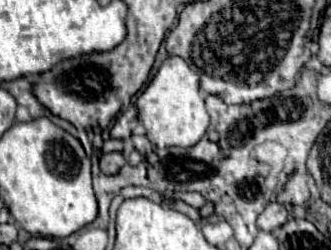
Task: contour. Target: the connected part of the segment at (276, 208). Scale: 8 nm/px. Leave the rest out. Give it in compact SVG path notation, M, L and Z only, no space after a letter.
M270 203L264 209L264 213L258 217L258 227L266 233L272 233L272 231L276 231L278 227L282 227L286 223L286 217L288 217L288 213L286 213L284 205Z

